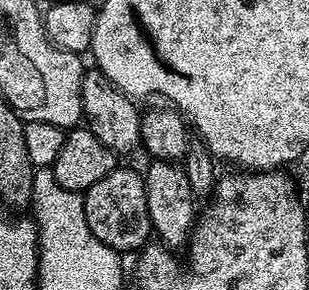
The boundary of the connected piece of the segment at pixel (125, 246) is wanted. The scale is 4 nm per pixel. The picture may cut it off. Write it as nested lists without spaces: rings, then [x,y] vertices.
[[[124,166],[113,168],[107,178],[99,178],[99,182],[83,195],[87,226],[91,226],[91,234],[95,234],[103,246],[111,246],[119,254],[126,254],[136,253],[150,243],[153,227],[151,214],[147,214],[145,178],[140,171]]]

